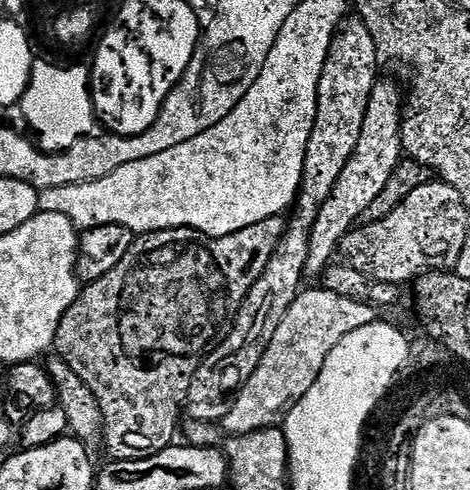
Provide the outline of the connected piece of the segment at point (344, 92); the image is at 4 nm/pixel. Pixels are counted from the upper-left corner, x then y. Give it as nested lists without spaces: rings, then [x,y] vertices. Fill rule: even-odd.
[[[357,17],[343,19],[342,26],[334,34],[328,49],[320,77],[316,121],[304,157],[302,184],[298,189],[294,220],[291,218],[287,222],[286,232],[274,256],[268,261],[264,273],[260,273],[256,285],[252,285],[248,297],[244,297],[238,315],[234,318],[234,326],[226,338],[209,352],[200,369],[196,369],[196,377],[192,377],[190,392],[186,394],[191,420],[214,425],[228,414],[231,397],[237,396],[238,390],[249,381],[252,373],[256,373],[256,365],[260,365],[260,357],[264,357],[264,349],[268,349],[268,341],[272,341],[276,325],[284,321],[284,313],[288,313],[292,301],[300,294],[305,262],[308,259],[310,230],[313,229],[321,206],[339,180],[344,165],[348,164],[356,149],[369,98],[374,84],[380,79],[378,67],[380,68],[380,60],[376,53],[376,41],[372,41],[368,25],[364,25]]]

